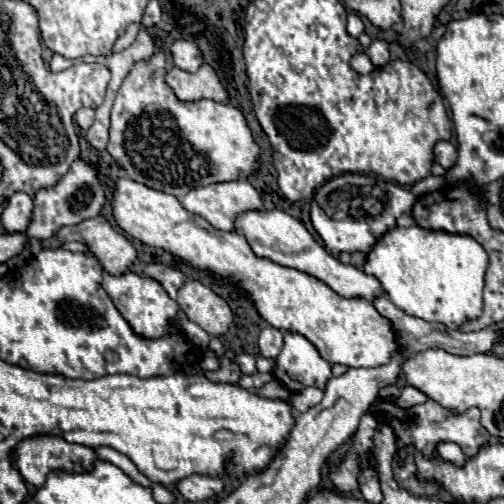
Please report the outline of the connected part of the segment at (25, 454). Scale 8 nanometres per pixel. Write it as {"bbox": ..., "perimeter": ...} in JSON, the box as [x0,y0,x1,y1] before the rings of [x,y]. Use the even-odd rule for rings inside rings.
{"bbox":[14,436,98,488],"perimeter":[[[38,436],[38,438],[28,438],[24,442],[20,442],[16,446],[16,462],[14,466],[18,468],[18,472],[22,474],[22,478],[32,484],[34,488],[44,486],[46,476],[52,470],[68,470],[68,472],[76,472],[82,474],[84,470],[92,470],[92,462],[98,460],[96,452],[92,448],[80,446],[80,444],[68,444],[58,436]]]}

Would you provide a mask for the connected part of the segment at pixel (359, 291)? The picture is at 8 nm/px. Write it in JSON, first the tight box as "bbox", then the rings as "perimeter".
{"bbox":[236,210,384,302],"perimeter":[[[282,210],[244,212],[236,218],[236,232],[242,232],[246,236],[248,244],[252,246],[256,256],[268,258],[268,260],[288,266],[288,268],[296,268],[306,274],[312,274],[318,280],[322,280],[324,284],[328,284],[342,298],[360,298],[362,296],[372,302],[372,300],[380,298],[380,294],[384,294],[384,288],[380,286],[380,282],[376,278],[364,274],[362,270],[354,268],[352,264],[342,264],[340,260],[336,260],[326,248],[322,248],[314,240],[314,236],[304,228],[302,222],[298,222],[296,218],[288,216]]]}

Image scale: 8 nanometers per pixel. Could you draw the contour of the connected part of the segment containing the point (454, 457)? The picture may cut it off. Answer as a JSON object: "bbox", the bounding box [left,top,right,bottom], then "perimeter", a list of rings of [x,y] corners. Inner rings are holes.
{"bbox":[438,442,466,466],"perimeter":[[[440,442],[440,444],[438,444],[438,454],[440,454],[444,460],[448,460],[448,462],[452,462],[452,464],[458,464],[458,466],[462,466],[464,460],[466,460],[464,452],[460,450],[460,446],[456,446],[456,444],[452,444],[452,442]]]}

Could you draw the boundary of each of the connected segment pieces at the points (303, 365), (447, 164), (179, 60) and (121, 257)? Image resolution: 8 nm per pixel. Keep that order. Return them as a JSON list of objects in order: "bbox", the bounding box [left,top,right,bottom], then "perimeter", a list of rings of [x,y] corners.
[{"bbox":[276,332,330,392],"perimeter":[[[292,332],[284,334],[284,348],[276,358],[276,378],[288,390],[298,392],[306,386],[324,390],[330,376],[330,364],[304,336]]]},{"bbox":[434,142,458,170],"perimeter":[[[438,142],[438,144],[434,146],[434,156],[436,156],[436,162],[438,162],[442,168],[450,170],[450,168],[456,164],[458,150],[456,150],[456,146],[454,146],[452,142]]]},{"bbox":[170,40,204,72],"perimeter":[[[178,40],[172,44],[170,52],[174,56],[174,64],[186,72],[196,72],[204,62],[204,56],[200,54],[200,50],[196,50],[196,42]]]},{"bbox":[56,216,136,274],"perimeter":[[[104,216],[84,220],[76,226],[64,226],[56,236],[60,242],[78,240],[86,244],[108,274],[124,274],[136,260],[136,249],[132,242],[114,230]]]}]

